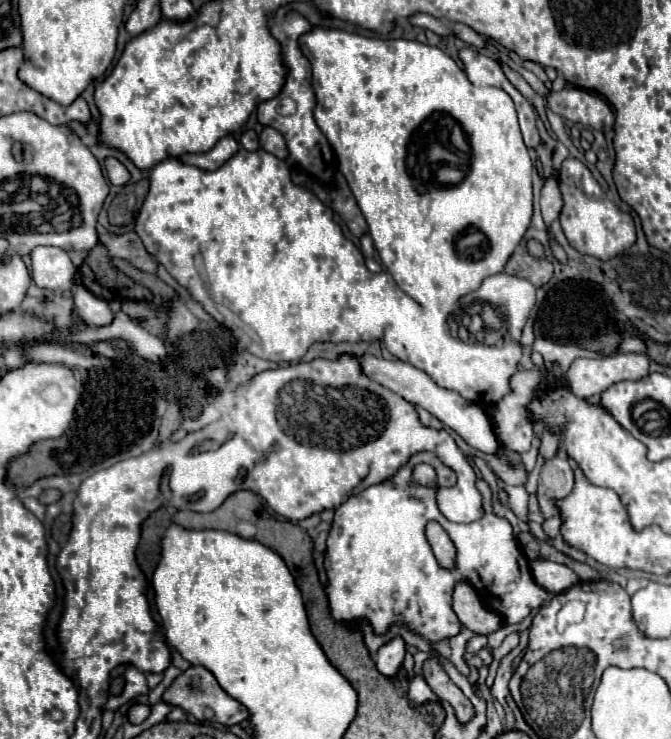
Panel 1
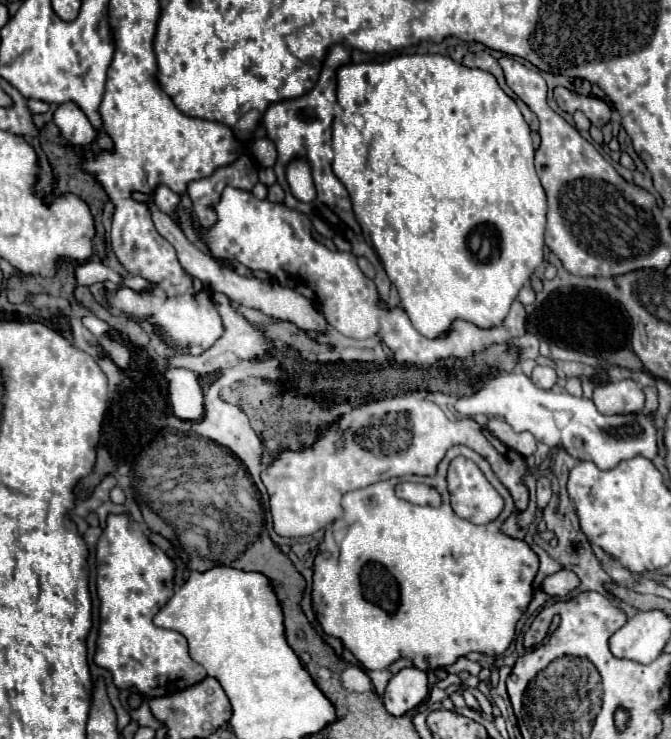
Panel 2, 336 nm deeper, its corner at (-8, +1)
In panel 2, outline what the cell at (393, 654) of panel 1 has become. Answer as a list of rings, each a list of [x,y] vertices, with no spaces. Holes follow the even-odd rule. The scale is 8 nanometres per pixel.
[[[407,667],[391,677],[383,695],[383,705],[391,715],[401,717],[415,709],[427,697],[427,693],[427,673],[415,667]]]

